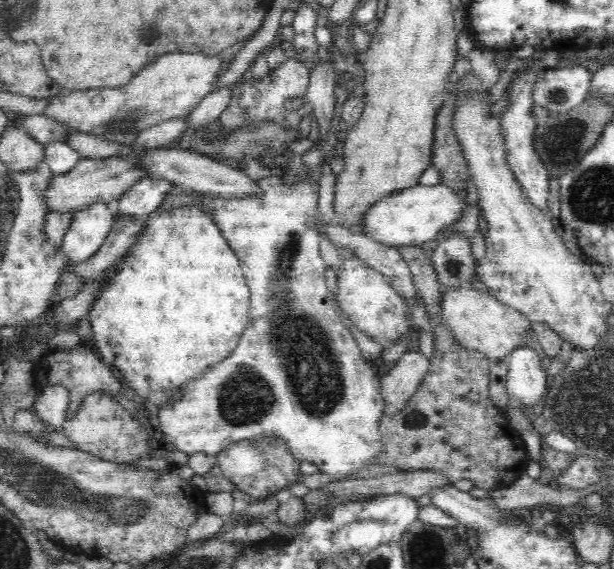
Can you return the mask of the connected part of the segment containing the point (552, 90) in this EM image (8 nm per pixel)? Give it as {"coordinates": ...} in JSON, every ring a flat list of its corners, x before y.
{"coordinates":[[577,65,544,70,533,83,533,105,544,107,554,115,569,112,587,98,591,75]]}

